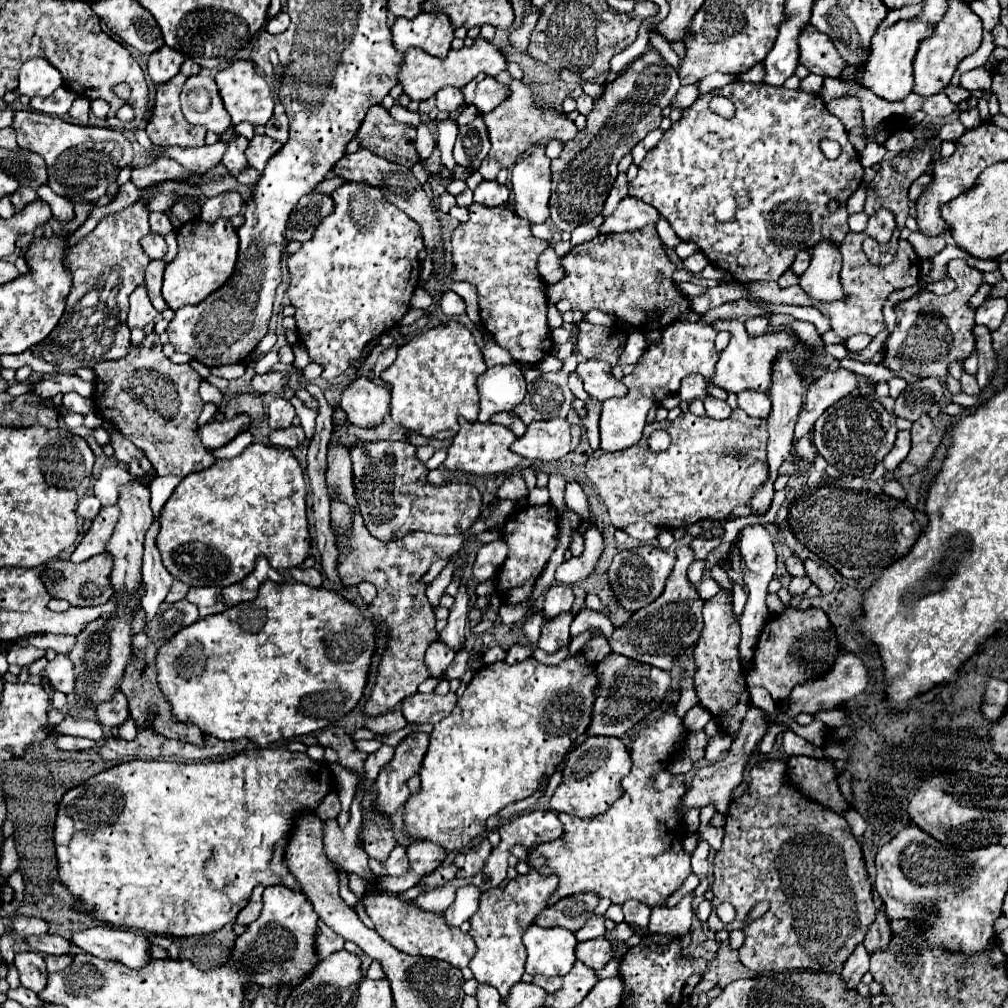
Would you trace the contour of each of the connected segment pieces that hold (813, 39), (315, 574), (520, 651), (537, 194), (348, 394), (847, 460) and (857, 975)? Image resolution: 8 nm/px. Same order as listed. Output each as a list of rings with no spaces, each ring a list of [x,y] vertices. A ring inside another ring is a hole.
[[[808,25],[800,41],[800,61],[810,73],[822,77],[840,77],[844,71],[844,59],[838,55],[828,35],[816,31],[812,25]]]
[[[314,567],[312,569],[290,569],[290,573],[298,583],[304,583],[304,585],[310,585],[310,587],[322,585],[322,573]]]
[[[512,645],[510,649],[508,649],[508,655],[506,655],[506,663],[508,665],[516,665],[516,663],[520,663],[520,661],[524,661],[524,659],[528,659],[532,655],[532,647],[530,645]]]
[[[536,145],[532,153],[522,157],[512,169],[512,191],[516,199],[514,211],[530,223],[544,223],[548,219],[550,185],[552,185],[552,171],[550,171],[550,157],[546,157],[546,145]]]
[[[360,375],[342,393],[340,407],[348,413],[348,421],[356,427],[378,427],[386,413],[390,413],[390,389],[372,383]]]
[[[850,393],[840,399],[814,425],[814,443],[828,465],[836,467],[844,475],[870,475],[878,463],[890,453],[896,441],[896,417],[890,415],[884,405],[872,397]]]
[[[858,943],[856,949],[852,951],[852,955],[846,959],[844,963],[844,969],[842,969],[842,979],[844,983],[848,983],[848,987],[856,987],[862,979],[862,975],[868,971],[870,967],[870,955],[868,955],[868,949],[864,947],[864,943]]]

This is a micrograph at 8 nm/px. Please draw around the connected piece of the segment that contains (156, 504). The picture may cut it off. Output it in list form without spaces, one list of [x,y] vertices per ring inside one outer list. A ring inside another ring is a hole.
[[[176,475],[170,477],[156,477],[156,483],[150,483],[150,503],[152,503],[152,511],[156,511],[156,517],[162,509],[162,505],[168,501],[168,497],[172,495],[172,491],[176,489],[180,479],[176,479]]]

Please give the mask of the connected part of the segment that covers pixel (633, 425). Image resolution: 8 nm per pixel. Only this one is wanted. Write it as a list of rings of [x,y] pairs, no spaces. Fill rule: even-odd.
[[[739,299],[732,303],[724,303],[720,307],[710,309],[706,315],[702,315],[700,321],[680,321],[672,327],[666,327],[662,331],[662,339],[648,347],[640,361],[636,363],[634,371],[626,377],[622,377],[622,383],[628,387],[628,393],[624,397],[612,397],[602,403],[602,417],[600,417],[600,447],[604,451],[620,451],[626,447],[632,447],[640,441],[642,429],[646,425],[646,415],[650,407],[658,407],[672,391],[678,391],[680,381],[688,373],[700,373],[704,377],[712,377],[714,365],[718,361],[718,351],[714,347],[714,339],[718,331],[712,327],[718,319],[744,317],[766,317],[770,311],[762,309],[758,303]]]

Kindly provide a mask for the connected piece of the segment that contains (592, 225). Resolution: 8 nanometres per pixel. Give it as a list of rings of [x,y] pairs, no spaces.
[[[598,215],[594,221],[578,225],[578,227],[572,231],[572,239],[570,239],[570,243],[572,243],[572,245],[580,245],[580,243],[584,243],[584,241],[588,241],[588,239],[594,239],[596,235],[600,235],[600,227],[602,227],[602,223],[604,223],[604,217]]]

